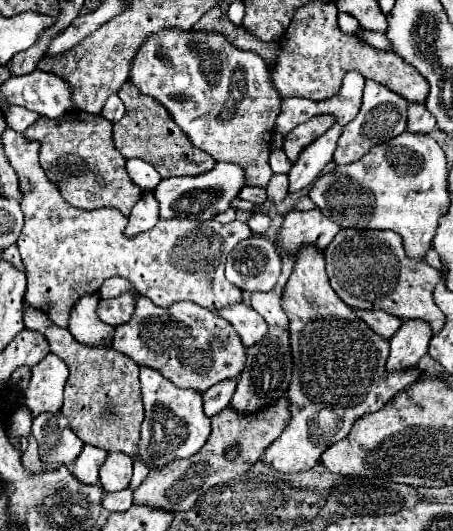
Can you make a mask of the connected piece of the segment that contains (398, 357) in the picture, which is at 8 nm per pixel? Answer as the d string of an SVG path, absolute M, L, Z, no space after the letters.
M405 321L389 341L389 357L385 363L387 373L403 371L417 365L417 361L427 353L429 339L431 329L425 321Z

